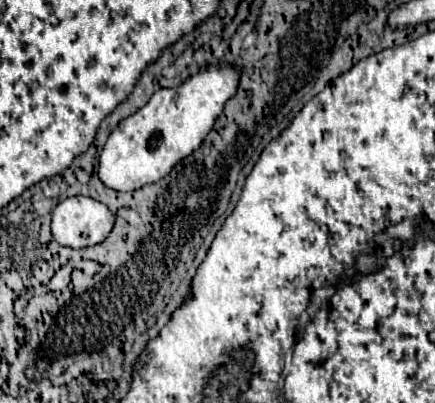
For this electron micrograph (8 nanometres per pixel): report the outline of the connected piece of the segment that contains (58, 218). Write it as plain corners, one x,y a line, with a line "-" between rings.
68,197
52,213
54,241
72,249
86,249
102,243
114,229
110,209
90,197

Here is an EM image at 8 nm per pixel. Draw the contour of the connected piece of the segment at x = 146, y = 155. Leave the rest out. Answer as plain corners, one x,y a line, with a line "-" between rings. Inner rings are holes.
222,65
204,69
180,87
156,91
140,111
112,129
100,155
100,181
114,191
136,191
168,175
180,159
200,147
216,117
222,113
224,103
236,93
236,87
238,71
230,65

